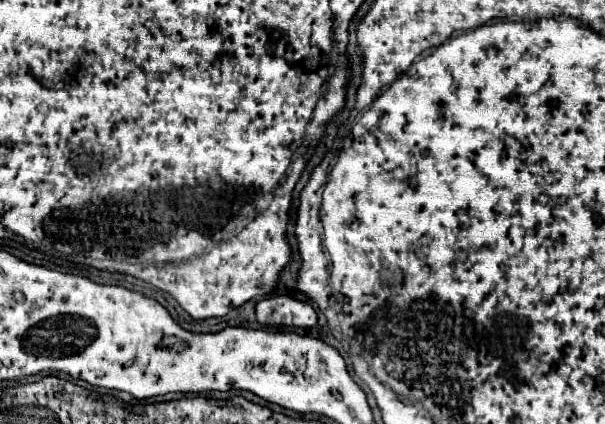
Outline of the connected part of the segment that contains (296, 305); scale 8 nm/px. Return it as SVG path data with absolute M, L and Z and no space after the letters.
M272 296L256 304L256 320L262 326L296 326L312 328L316 324L316 312L310 304L294 300L290 296Z

